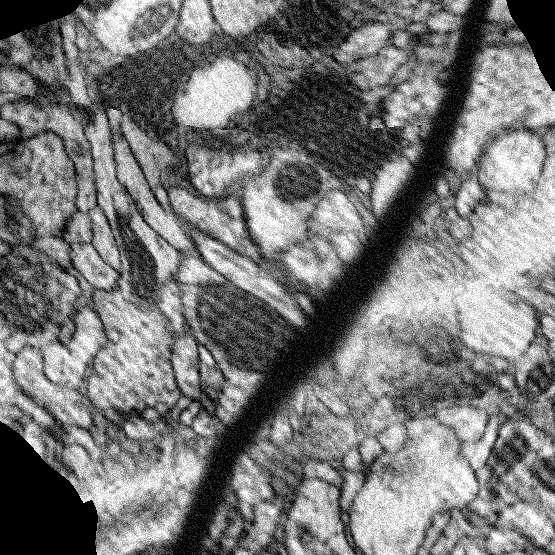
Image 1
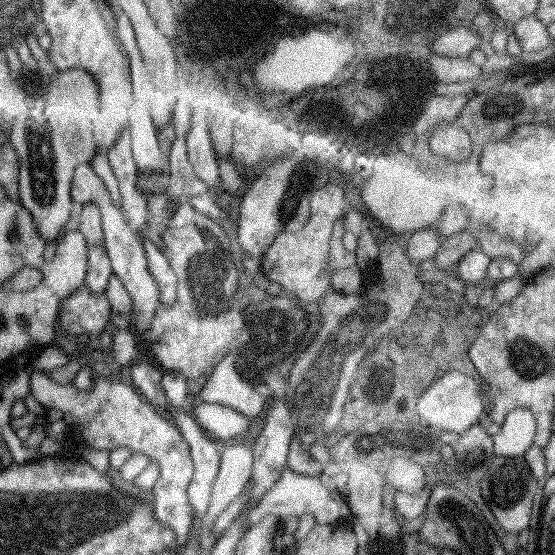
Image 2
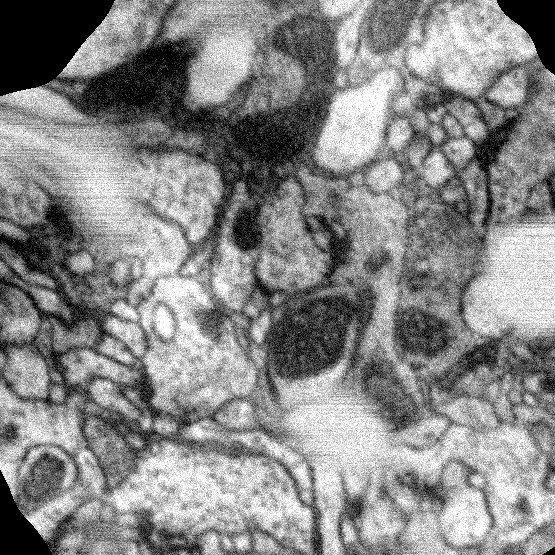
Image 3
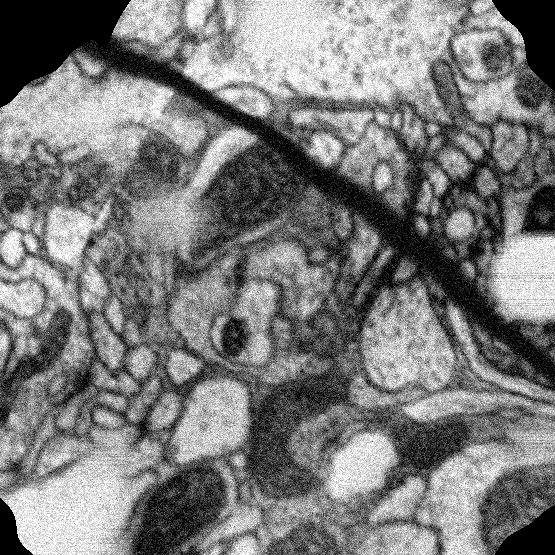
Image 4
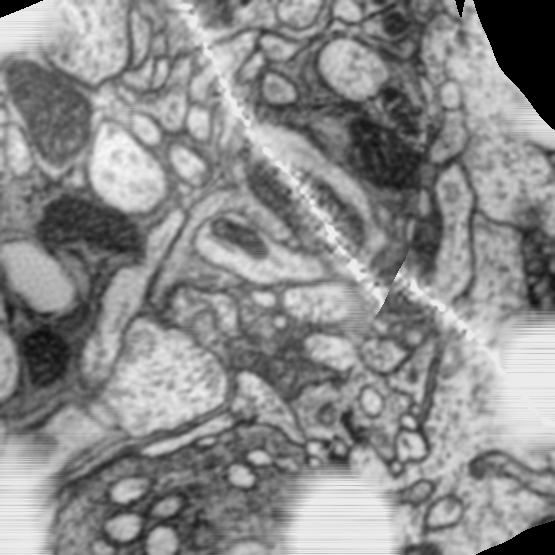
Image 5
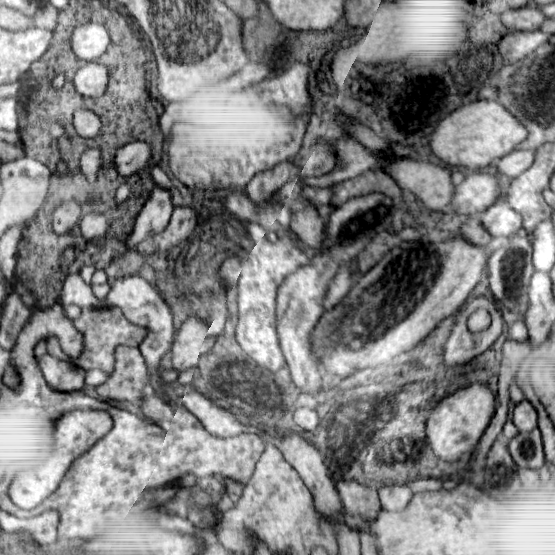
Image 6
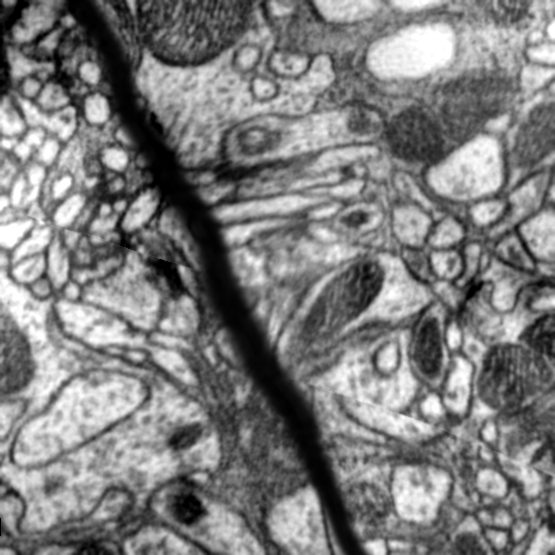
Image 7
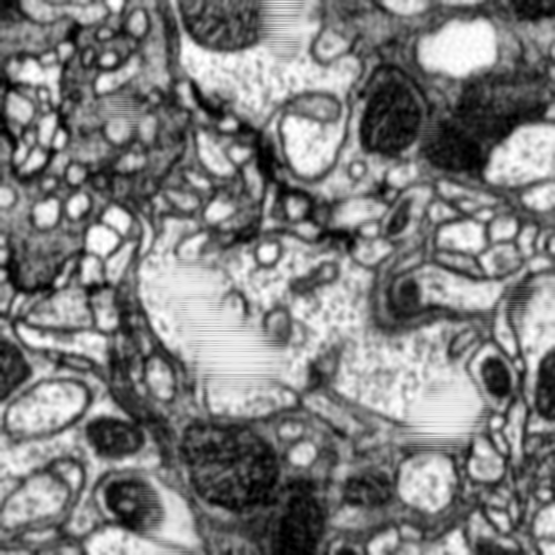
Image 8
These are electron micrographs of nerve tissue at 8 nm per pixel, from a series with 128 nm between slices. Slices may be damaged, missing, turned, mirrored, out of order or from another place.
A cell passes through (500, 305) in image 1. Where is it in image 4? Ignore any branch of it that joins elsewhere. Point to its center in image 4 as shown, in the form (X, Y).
(72, 237)

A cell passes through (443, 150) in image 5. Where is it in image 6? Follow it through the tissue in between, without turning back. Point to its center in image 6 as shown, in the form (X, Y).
(357, 498)

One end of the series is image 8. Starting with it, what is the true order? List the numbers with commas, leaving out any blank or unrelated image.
8, 7, 6, 5, 4, 3, 2, 1

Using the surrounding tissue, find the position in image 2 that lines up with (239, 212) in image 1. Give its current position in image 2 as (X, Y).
(256, 171)

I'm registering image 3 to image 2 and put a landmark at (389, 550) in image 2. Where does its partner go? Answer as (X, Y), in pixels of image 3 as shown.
(524, 453)

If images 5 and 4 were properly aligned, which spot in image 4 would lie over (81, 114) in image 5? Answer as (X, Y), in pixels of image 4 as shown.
(156, 496)

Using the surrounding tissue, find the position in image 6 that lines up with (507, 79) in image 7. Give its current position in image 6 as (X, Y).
(507, 43)

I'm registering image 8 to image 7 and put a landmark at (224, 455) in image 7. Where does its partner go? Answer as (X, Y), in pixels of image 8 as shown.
(178, 464)

